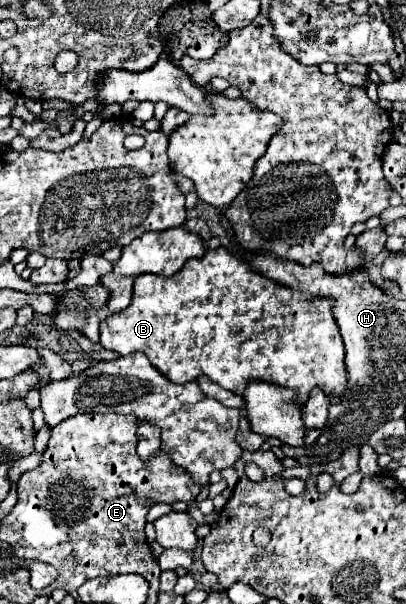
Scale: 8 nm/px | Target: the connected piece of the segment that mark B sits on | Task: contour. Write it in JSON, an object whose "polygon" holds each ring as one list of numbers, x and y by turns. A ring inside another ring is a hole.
{"polygon":[[224,247,206,251,202,259,188,259,172,277,152,273,136,277,132,303,100,323,100,343,104,349,118,351,120,355,142,351,172,383,188,383,206,375,220,387,244,395,248,383,266,381,296,389,298,403,304,403,314,387,320,387,326,395,342,395,346,391,344,343,332,315,332,301,328,297,318,299,316,295,296,293,278,281,254,273]]}

